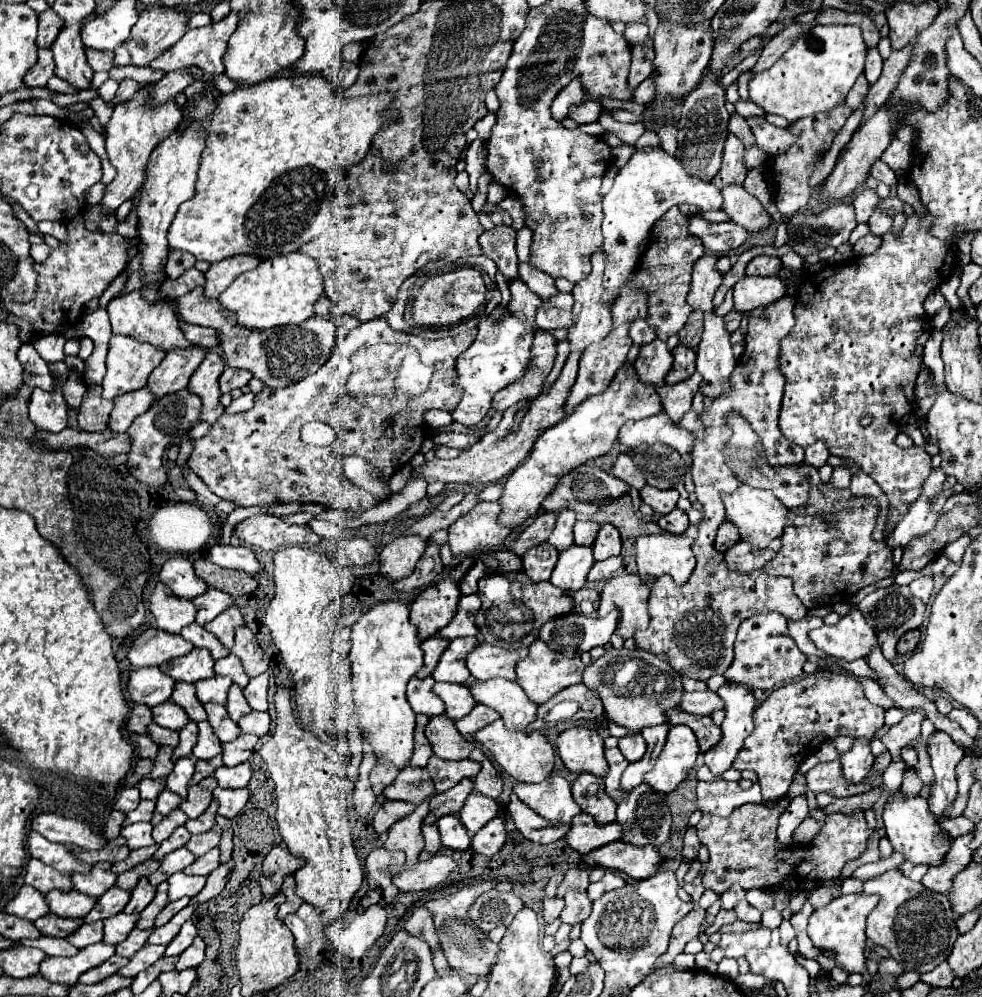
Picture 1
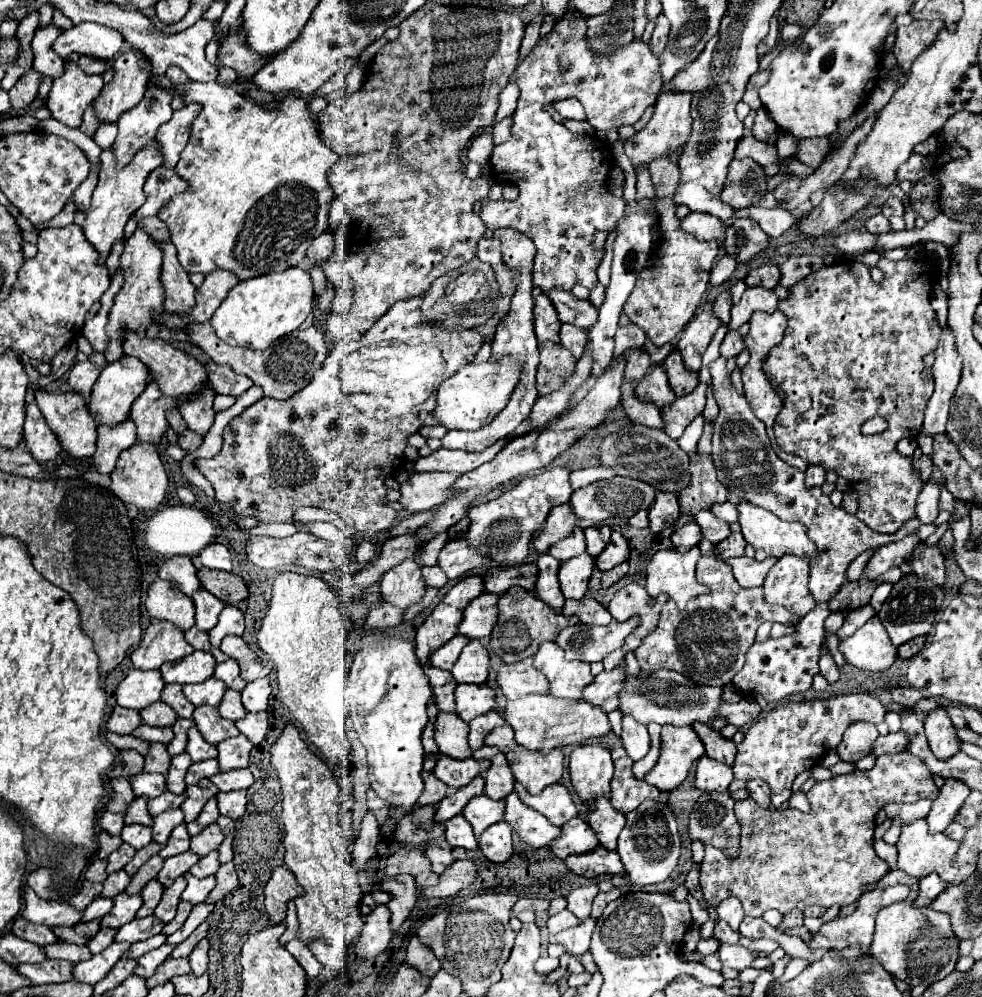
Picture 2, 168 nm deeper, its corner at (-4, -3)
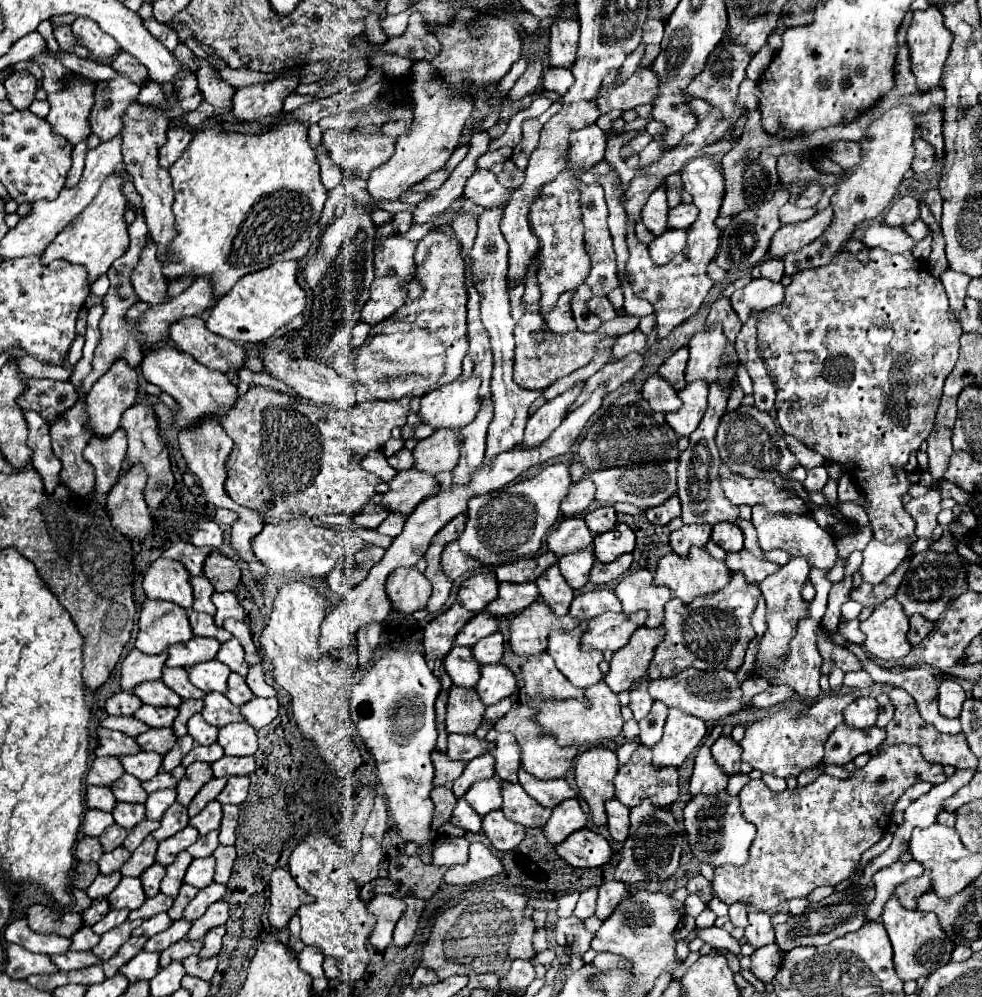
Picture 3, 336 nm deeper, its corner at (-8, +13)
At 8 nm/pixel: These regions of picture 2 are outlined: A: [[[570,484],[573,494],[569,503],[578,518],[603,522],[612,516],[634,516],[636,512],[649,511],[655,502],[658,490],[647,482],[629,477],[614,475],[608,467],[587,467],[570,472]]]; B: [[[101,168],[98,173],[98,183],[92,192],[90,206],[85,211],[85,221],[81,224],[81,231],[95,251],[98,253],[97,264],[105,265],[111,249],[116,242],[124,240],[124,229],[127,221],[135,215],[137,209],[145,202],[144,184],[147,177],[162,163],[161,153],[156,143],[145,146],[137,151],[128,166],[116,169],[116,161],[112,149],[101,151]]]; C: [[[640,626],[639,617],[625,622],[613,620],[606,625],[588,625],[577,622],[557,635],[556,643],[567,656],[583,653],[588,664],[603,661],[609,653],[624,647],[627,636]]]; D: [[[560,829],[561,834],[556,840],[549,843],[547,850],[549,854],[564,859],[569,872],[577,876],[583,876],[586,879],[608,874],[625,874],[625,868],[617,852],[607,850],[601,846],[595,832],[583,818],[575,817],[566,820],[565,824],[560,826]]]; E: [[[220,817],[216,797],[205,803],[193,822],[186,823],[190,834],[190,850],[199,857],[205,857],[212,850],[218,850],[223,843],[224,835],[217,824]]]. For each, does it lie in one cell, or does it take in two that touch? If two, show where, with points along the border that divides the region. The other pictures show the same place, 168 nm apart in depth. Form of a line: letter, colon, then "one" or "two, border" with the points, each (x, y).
A: two, border (614, 476), (600, 479), (574, 490)
B: one
C: one
D: two, border (599, 845), (583, 853), (569, 855), (564, 859)
E: two, border (216, 823), (209, 823), (199, 833), (190, 836)

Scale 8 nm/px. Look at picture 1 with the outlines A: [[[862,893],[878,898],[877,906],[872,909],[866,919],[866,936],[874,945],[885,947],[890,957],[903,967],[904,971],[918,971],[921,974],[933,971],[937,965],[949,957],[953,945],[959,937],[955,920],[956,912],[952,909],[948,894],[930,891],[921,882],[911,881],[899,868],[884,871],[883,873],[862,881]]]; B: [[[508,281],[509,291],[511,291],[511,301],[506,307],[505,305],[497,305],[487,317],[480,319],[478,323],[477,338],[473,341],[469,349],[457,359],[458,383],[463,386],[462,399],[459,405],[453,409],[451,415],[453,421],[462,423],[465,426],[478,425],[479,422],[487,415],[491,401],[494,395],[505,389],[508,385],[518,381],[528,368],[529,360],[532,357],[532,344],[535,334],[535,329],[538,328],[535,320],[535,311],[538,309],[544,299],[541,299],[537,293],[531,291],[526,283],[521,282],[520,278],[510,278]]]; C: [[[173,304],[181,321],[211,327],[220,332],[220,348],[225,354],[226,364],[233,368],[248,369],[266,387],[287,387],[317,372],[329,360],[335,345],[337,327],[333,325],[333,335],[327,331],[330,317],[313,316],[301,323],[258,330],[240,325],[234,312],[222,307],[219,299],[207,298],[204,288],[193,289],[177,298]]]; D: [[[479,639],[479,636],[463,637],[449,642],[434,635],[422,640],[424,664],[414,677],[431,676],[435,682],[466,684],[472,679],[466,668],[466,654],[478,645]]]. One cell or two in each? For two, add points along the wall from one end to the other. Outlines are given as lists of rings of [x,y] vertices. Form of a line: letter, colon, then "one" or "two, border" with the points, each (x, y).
A: one
B: two, border (508, 306), (513, 312), (526, 317), (535, 328)
C: one
D: two, border (450, 642), (437, 659), (430, 673), (431, 675)

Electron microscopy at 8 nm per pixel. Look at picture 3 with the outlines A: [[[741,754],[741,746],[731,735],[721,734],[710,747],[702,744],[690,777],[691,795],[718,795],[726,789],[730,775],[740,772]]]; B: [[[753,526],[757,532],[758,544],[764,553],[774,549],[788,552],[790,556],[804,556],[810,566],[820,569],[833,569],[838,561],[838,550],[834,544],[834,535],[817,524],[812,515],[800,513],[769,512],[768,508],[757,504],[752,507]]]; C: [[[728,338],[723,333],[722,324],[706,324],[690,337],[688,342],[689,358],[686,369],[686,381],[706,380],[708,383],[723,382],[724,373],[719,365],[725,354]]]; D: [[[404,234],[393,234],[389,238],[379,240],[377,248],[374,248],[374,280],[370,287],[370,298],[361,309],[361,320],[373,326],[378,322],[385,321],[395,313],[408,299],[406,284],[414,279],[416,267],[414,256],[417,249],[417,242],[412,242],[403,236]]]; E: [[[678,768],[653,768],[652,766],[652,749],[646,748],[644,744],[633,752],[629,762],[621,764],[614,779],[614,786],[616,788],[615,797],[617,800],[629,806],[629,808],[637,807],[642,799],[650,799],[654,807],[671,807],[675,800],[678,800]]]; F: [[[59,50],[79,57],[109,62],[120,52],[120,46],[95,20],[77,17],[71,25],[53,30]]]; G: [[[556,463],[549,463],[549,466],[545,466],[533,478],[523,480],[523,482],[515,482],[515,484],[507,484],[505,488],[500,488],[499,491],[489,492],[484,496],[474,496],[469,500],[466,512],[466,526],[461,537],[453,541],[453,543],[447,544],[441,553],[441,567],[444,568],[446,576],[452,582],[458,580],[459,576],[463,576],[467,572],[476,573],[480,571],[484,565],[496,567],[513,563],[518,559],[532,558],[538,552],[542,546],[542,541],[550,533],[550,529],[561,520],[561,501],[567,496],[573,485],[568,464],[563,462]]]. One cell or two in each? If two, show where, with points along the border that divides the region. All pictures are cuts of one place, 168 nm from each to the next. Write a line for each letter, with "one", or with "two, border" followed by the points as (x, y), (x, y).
A: two, border (710, 747), (710, 753), (717, 765), (729, 775)
B: one
C: one
D: one
E: one
F: two, border (70, 25), (74, 38), (89, 52), (90, 57)
G: two, border (456, 540), (466, 554), (477, 559), (483, 565)

